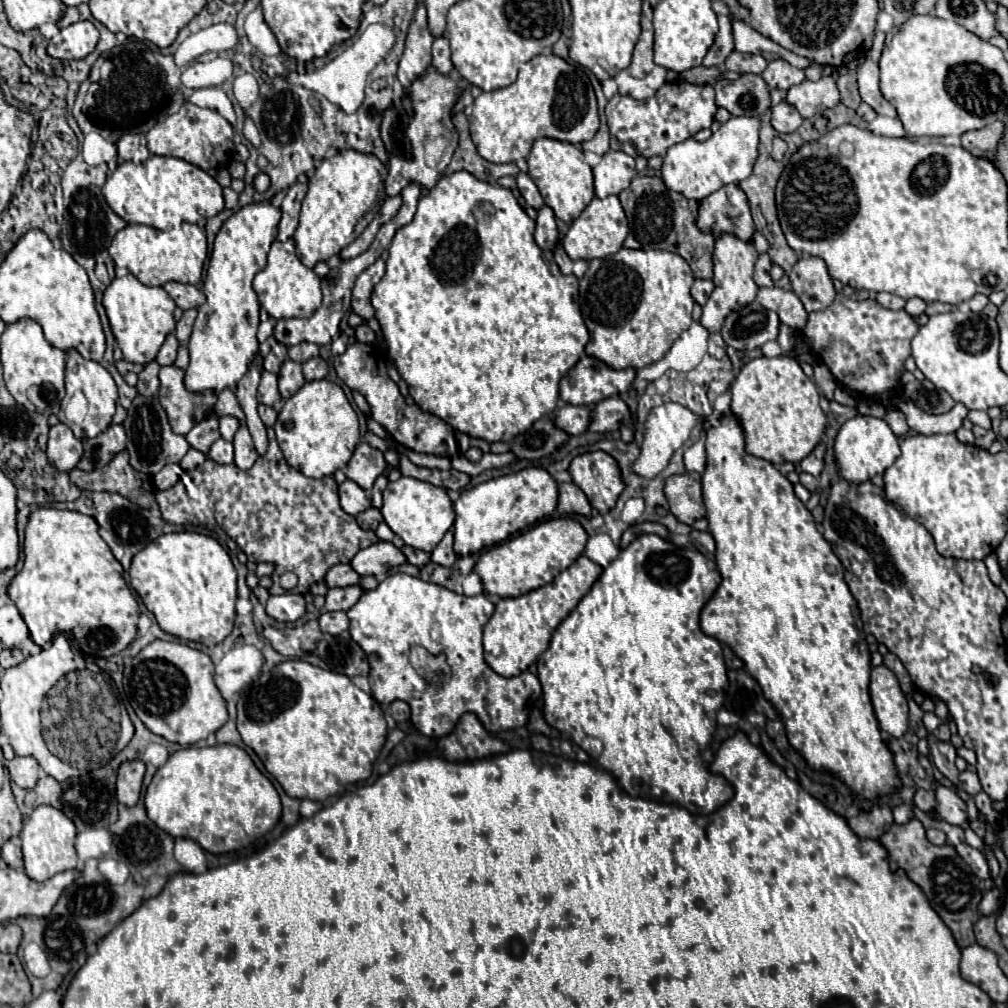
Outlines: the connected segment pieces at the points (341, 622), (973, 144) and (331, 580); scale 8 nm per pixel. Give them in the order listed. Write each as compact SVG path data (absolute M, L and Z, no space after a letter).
M325 612L319 618L321 632L327 632L331 636L339 636L349 628L349 618L345 612Z
M993 122L981 130L973 130L973 132L967 132L961 136L961 142L963 142L963 148L965 150L973 150L973 148L981 148L985 152L991 152L991 154L997 154L997 146L999 146L999 140L1003 136L1003 130L1005 130L1005 124L1003 122Z
M335 564L327 574L325 574L325 586L335 588L335 586L353 586L359 584L361 576L349 566L349 564Z

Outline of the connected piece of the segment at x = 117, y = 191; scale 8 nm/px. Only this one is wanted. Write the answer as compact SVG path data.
M151 156L143 164L119 164L117 170L107 178L103 196L111 210L125 222L147 224L157 230L167 230L181 222L213 218L225 208L219 182L205 170L173 156Z

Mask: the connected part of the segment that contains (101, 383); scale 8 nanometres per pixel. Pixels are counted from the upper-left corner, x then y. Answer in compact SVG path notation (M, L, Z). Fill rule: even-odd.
M69 350L67 352L67 368L65 368L65 388L67 388L67 396L65 396L63 404L61 404L59 420L63 424L67 424L77 438L93 438L93 436L97 436L99 432L103 432L111 424L111 416L115 414L115 406L117 406L117 386L115 386L113 376L99 362L83 358L77 350ZM75 390L83 390L85 396L87 396L87 400L89 400L89 414L87 414L87 418L81 424L67 422L65 412L63 412L67 400L73 396Z

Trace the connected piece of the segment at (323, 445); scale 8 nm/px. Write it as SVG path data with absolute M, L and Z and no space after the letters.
M329 380L307 382L297 394L293 394L283 404L273 428L285 460L307 478L333 476L335 470L341 470L349 462L361 440L355 410L341 386Z

